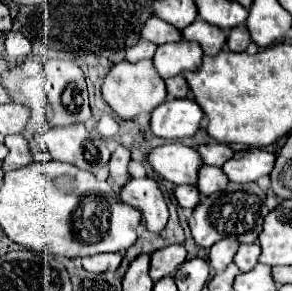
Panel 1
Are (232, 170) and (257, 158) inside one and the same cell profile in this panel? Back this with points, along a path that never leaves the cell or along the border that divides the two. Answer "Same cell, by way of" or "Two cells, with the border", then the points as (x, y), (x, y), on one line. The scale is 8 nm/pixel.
Same cell, by way of (247, 171)

